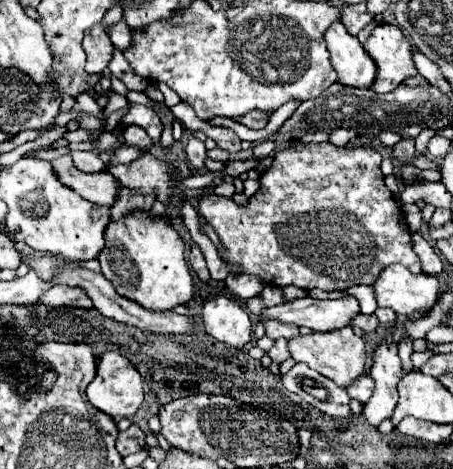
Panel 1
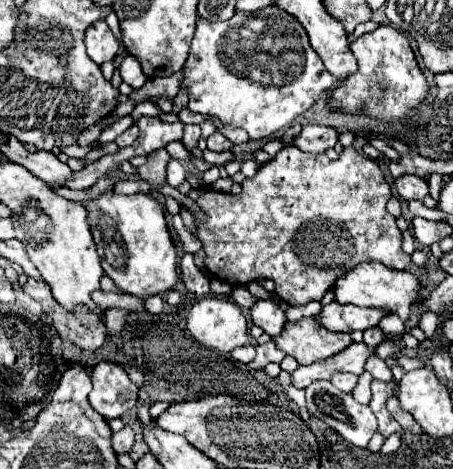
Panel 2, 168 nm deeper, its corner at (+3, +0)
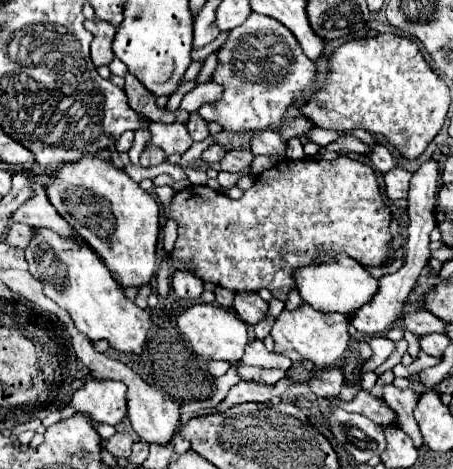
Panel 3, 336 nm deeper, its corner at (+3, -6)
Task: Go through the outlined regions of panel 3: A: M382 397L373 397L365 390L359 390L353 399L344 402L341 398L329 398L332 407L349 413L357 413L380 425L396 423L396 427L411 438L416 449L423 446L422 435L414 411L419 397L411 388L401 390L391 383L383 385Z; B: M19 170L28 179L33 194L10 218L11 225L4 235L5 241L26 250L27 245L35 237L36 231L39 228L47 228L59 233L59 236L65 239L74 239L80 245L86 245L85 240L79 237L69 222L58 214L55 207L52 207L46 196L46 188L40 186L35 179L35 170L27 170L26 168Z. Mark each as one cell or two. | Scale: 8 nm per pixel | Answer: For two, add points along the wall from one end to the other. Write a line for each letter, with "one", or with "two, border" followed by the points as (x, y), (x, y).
A: two, border (380, 398), (394, 413), (396, 422)
B: two, border (11, 223), (27, 223), (36, 230)

